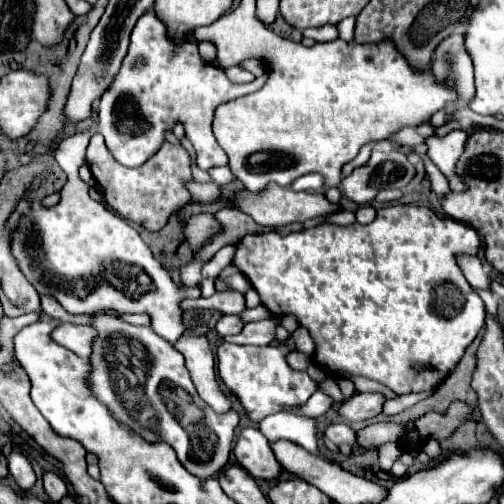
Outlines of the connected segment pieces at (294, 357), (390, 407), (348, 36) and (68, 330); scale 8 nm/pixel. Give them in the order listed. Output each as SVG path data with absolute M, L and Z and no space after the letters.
M295 350L286 356L288 364L295 370L307 370L311 364L311 358Z
M425 392L425 394L419 394L419 396L417 394L409 394L409 396L399 396L399 398L385 398L385 402L383 402L383 414L385 416L395 416L395 414L403 412L405 408L417 404L419 400L423 400L427 396L431 396L431 392Z
M343 18L339 22L339 38L343 38L345 42L353 42L353 34L355 34L355 20L357 18Z
M61 322L53 332L51 338L57 340L57 344L63 344L71 352L75 352L81 358L87 358L91 352L91 340L95 332L89 326L79 326L79 324L69 324Z

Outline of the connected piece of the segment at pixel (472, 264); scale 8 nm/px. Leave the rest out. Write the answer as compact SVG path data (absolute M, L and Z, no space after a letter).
M457 254L457 264L463 272L463 276L467 278L467 282L471 286L477 286L477 288L485 288L490 291L490 275L484 269L485 262L479 256L463 256L463 254Z

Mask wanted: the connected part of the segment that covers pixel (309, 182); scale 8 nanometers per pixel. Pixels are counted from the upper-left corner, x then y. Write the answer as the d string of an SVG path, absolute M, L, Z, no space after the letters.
M305 174L299 180L295 180L291 184L291 188L293 190L307 190L307 192L315 192L317 190L319 192L323 188L323 176L319 176L319 174Z

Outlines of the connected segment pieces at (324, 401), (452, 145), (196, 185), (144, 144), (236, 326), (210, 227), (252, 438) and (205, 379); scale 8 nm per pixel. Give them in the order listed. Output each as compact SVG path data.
M315 392L303 406L297 408L283 408L285 412L297 414L297 416L307 416L307 418L319 418L323 416L331 406L335 404L335 400L331 396L327 396L325 392Z
M451 130L447 136L437 138L437 136L429 136L425 140L425 144L429 146L429 158L437 164L437 168L447 176L449 184L453 190L461 192L465 190L465 184L457 178L455 174L455 162L457 158L463 154L463 146L467 140L467 132L465 130Z
M191 178L189 182L187 182L187 190L193 194L193 196L197 196L197 200L199 202L203 202L203 204L209 204L209 202L215 202L215 200L219 200L219 186L215 184L215 182L205 182L205 184L201 184L201 182L197 182L195 178Z
M147 10L131 32L129 52L113 86L101 96L97 132L103 134L105 146L117 162L135 168L159 150L163 142L163 130L173 128L175 120L183 120L185 134L197 152L197 166L201 170L227 166L227 154L211 132L213 112L219 104L257 92L267 82L267 76L269 72L265 70L263 76L249 84L231 84L221 68L209 66L201 60L193 40L175 44L165 34L155 10Z
M221 316L215 324L215 332L223 338L227 334L237 334L243 328L243 322L239 320L239 316Z
M193 214L183 226L183 236L191 246L191 252L197 254L213 236L221 232L221 224L215 214Z
M243 428L237 444L233 448L237 462L255 480L277 480L281 474L281 464L277 462L269 440L257 428Z
M185 332L177 342L175 348L185 356L185 366L191 374L191 380L199 392L199 396L215 410L215 412L229 412L233 402L225 392L223 384L219 384L215 372L215 356L207 342L207 336L193 338Z

